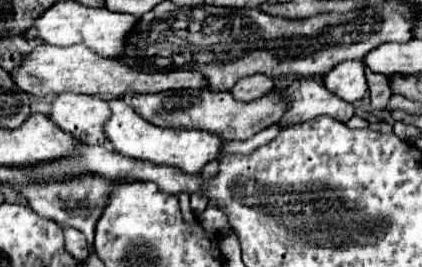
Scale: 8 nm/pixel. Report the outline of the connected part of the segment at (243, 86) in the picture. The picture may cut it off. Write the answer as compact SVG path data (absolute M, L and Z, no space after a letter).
M246 76L244 80L238 80L230 92L234 94L236 100L250 102L266 96L270 90L274 90L274 84L276 80L270 76Z

